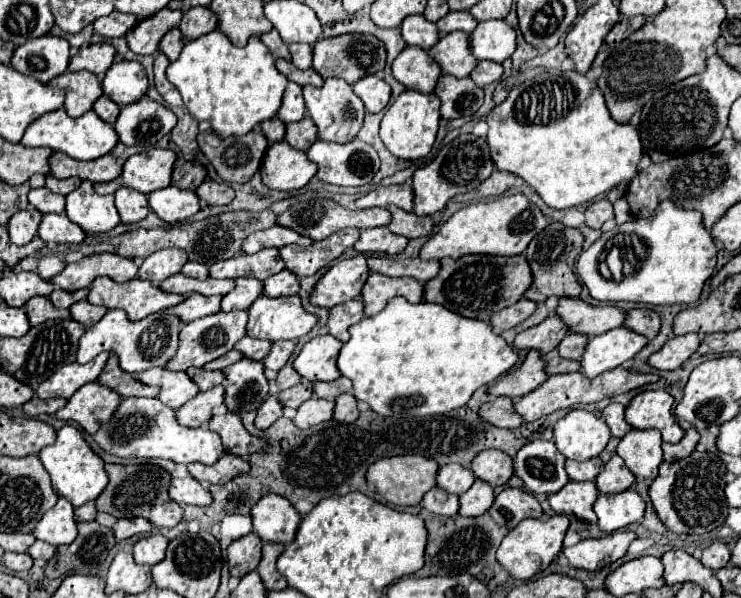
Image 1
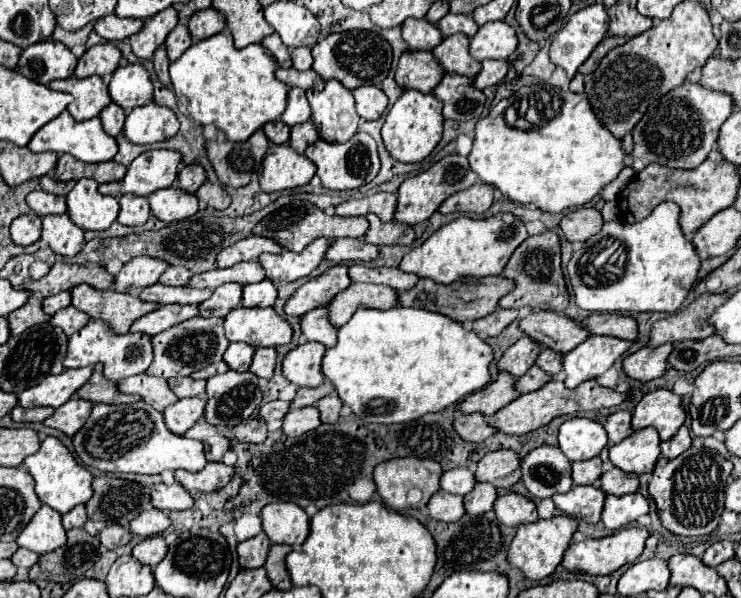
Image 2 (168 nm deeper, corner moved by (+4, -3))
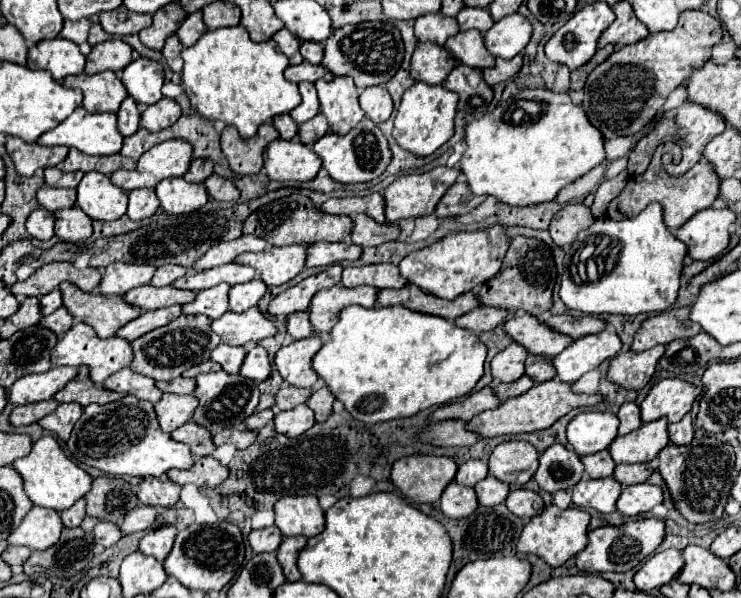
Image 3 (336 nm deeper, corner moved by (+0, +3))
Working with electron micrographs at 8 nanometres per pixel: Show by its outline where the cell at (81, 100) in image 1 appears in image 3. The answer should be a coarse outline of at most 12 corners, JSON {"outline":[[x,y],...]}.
{"outline":[[110,70],[66,76],[88,112],[118,112],[128,96]]}

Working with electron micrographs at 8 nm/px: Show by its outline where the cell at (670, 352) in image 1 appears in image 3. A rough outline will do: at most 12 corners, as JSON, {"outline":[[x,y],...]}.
{"outline":[[666,346],[616,354],[608,380],[644,388]]}

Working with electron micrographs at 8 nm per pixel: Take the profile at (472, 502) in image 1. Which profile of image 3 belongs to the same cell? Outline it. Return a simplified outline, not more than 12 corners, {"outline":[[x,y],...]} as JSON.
{"outline":[[486,476],[474,486],[480,506],[504,502],[508,484]]}

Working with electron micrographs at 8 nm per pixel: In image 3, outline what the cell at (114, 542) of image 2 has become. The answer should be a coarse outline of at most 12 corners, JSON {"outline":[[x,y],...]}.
{"outline":[[98,522],[94,542],[104,548],[116,544],[122,532],[116,524]]}

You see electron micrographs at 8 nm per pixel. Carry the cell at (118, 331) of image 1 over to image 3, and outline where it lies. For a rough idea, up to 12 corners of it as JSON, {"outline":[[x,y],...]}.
{"outline":[[76,322],[52,348],[56,366],[88,366],[102,384],[132,364],[132,342]]}

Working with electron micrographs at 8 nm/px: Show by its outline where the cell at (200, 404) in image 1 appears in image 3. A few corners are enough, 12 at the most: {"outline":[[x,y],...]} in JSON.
{"outline":[[164,394],[154,410],[164,432],[186,424],[196,410],[194,394]]}

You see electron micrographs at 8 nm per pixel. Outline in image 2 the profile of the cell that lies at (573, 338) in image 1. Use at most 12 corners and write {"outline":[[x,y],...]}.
{"outline":[[542,350],[536,366],[556,376],[562,370],[562,354]]}

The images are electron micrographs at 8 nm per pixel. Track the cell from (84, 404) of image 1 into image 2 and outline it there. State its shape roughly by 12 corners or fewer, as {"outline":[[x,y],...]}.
{"outline":[[72,396],[42,424],[72,438],[84,426],[92,402]]}

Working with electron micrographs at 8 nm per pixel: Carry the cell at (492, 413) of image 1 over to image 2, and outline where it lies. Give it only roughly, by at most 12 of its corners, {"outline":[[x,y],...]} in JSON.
{"outline":[[454,414],[452,426],[466,442],[496,432],[482,414]]}

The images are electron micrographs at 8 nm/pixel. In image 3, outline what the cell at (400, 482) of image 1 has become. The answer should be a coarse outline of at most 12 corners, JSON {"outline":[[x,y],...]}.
{"outline":[[416,454],[392,466],[404,498],[434,504],[454,478],[452,458]]}

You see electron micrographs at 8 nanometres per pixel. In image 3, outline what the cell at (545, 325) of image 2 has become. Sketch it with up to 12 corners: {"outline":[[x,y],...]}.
{"outline":[[532,314],[506,320],[504,330],[530,354],[558,356],[560,336]]}

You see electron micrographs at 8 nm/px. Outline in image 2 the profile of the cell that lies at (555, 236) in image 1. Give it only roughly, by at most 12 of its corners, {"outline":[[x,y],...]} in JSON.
{"outline":[[552,230],[508,260],[500,308],[562,312],[568,292]]}

